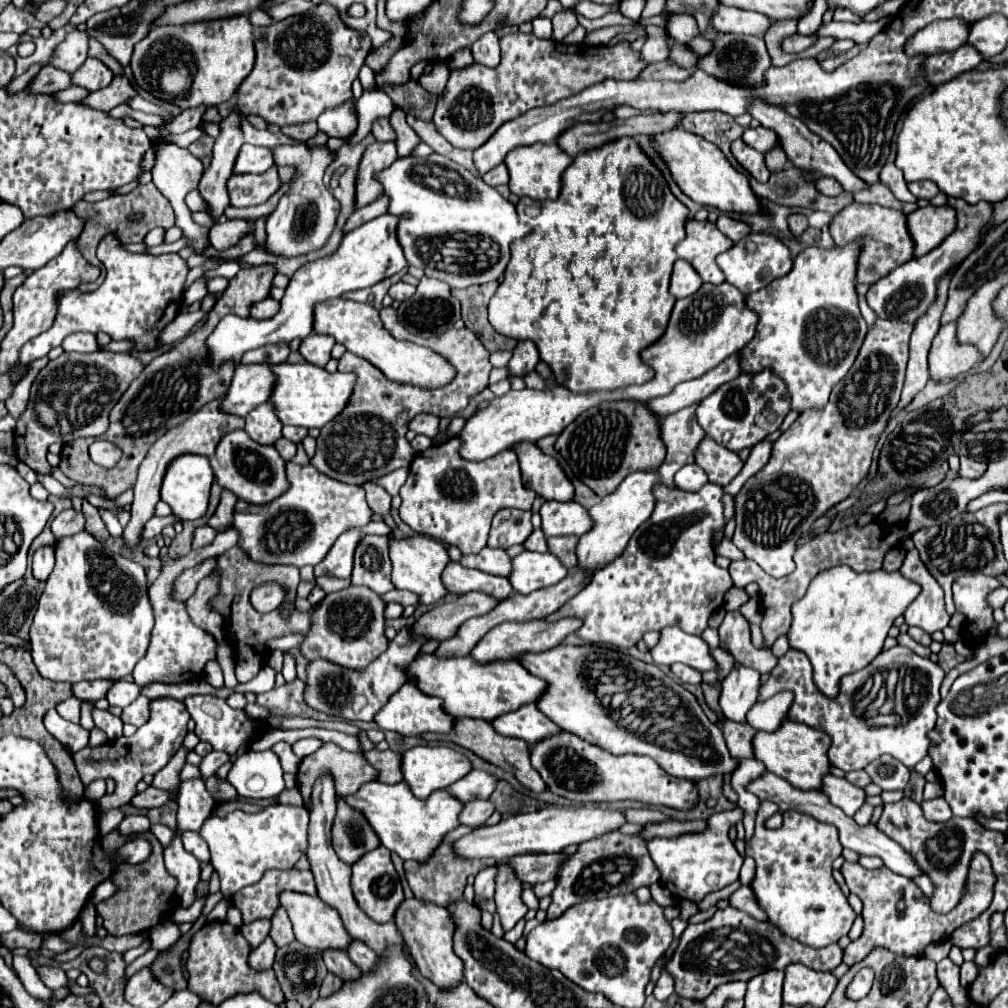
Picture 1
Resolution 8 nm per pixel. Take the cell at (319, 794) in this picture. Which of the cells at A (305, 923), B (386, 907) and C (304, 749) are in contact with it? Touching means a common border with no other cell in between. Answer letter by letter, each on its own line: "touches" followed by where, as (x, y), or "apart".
A: touches (336, 912)
B: touches (358, 903)
C: apart

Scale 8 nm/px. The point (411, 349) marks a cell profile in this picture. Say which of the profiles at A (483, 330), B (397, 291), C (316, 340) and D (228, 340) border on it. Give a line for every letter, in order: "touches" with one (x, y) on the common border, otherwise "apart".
A: apart
B: apart
C: touches (326, 334)
D: touches (321, 303)

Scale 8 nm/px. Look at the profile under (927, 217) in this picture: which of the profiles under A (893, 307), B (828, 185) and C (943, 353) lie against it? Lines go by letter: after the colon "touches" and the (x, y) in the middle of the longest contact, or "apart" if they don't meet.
A: touches (945, 236)
B: apart
C: apart

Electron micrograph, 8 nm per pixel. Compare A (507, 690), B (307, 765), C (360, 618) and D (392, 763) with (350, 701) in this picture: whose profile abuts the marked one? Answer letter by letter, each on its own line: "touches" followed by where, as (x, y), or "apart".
A: touches (410, 664)
B: apart
C: touches (351, 668)
D: apart

